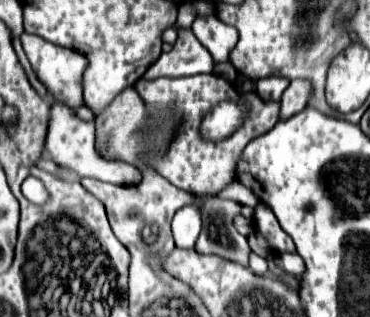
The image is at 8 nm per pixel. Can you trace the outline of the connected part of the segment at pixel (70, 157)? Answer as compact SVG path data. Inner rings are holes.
M62 101L52 103L52 119L46 137L46 153L64 169L78 173L80 177L94 177L100 181L116 183L116 185L138 185L142 181L140 169L128 163L108 163L100 159L94 151L94 123L86 123L76 117L74 109L64 105Z

